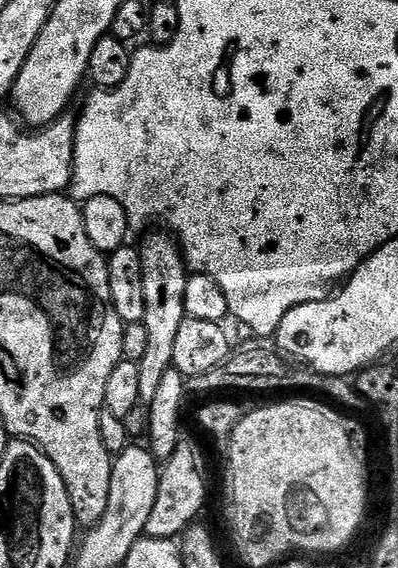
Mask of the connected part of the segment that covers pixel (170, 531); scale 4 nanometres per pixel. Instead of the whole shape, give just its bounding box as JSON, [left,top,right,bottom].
[146,441,207,539]

